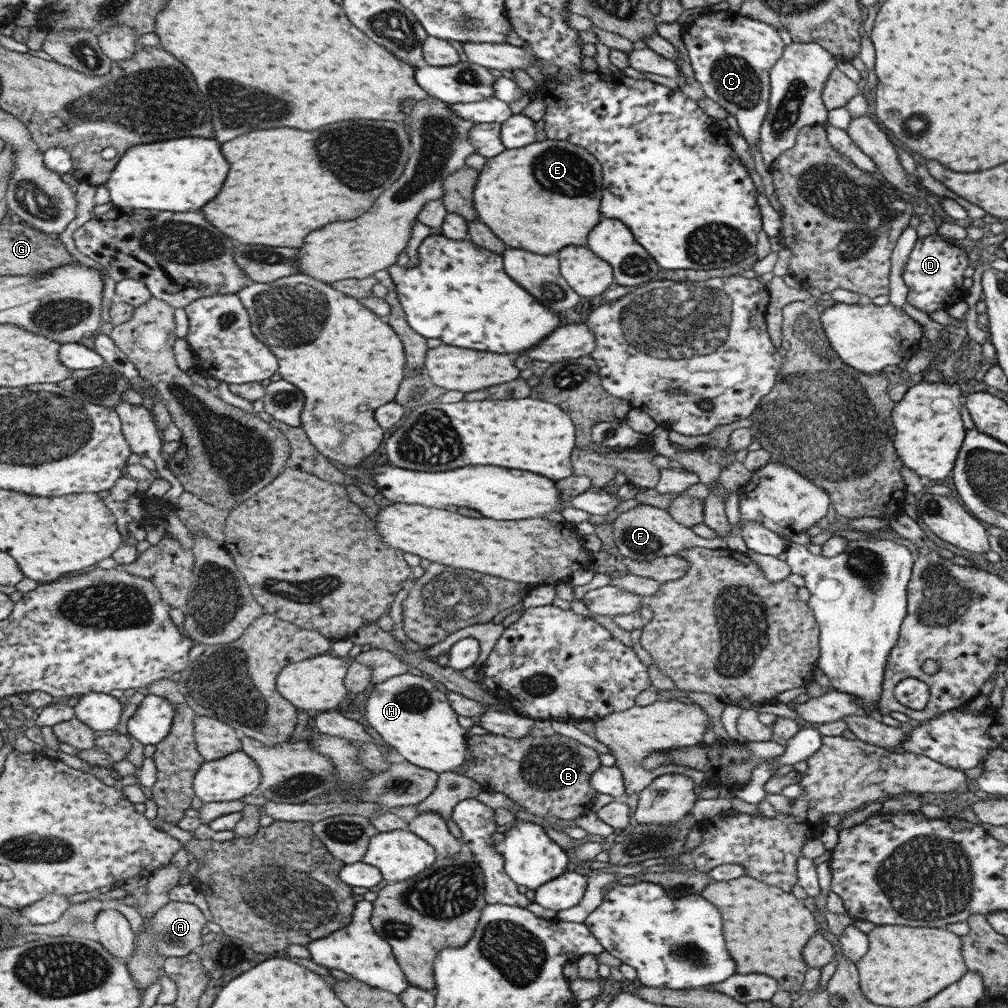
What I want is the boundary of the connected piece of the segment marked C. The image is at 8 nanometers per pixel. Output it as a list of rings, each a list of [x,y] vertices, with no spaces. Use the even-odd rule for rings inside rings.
[[[726,9],[724,11],[712,11],[699,15],[692,20],[690,25],[682,26],[681,40],[689,66],[693,71],[693,78],[700,84],[704,96],[717,102],[728,114],[735,118],[739,134],[743,140],[753,149],[758,142],[758,132],[767,112],[769,98],[769,69],[783,53],[783,42],[779,33],[772,26],[747,18],[737,11]]]

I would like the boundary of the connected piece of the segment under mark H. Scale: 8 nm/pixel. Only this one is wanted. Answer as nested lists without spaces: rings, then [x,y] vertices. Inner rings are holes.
[[[415,671],[396,674],[374,684],[365,701],[363,719],[406,762],[437,774],[455,771],[464,763],[467,734],[457,723],[447,697],[428,677]]]

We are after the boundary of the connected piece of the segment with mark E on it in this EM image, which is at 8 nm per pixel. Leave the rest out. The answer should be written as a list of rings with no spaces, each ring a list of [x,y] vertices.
[[[545,139],[527,146],[502,150],[485,160],[472,188],[472,203],[478,219],[511,249],[551,255],[564,246],[583,246],[589,230],[599,222],[601,167],[597,159],[581,146]]]

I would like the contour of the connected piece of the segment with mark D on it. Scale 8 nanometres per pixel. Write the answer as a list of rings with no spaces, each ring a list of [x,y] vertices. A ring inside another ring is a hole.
[[[930,231],[923,238],[915,241],[901,273],[907,288],[906,302],[929,315],[934,310],[939,308],[946,310],[949,305],[963,301],[967,293],[967,289],[963,287],[963,279],[970,268],[966,252],[945,242],[940,236]]]

